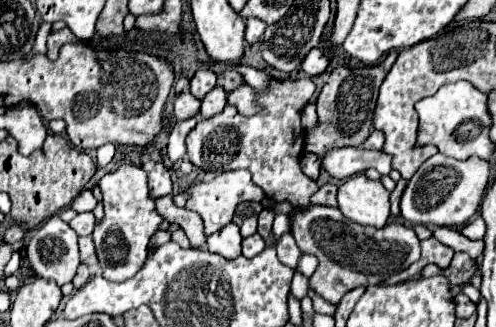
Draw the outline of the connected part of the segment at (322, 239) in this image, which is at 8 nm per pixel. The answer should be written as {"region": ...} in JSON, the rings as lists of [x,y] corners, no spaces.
{"region":[[[300,207],[294,211],[292,235],[304,253],[318,257],[318,271],[310,277],[316,293],[328,303],[340,303],[344,293],[356,287],[378,285],[388,277],[404,271],[408,265],[420,259],[420,241],[410,227],[396,221],[386,223],[382,229],[362,227],[346,219],[338,209],[332,207]]]}

